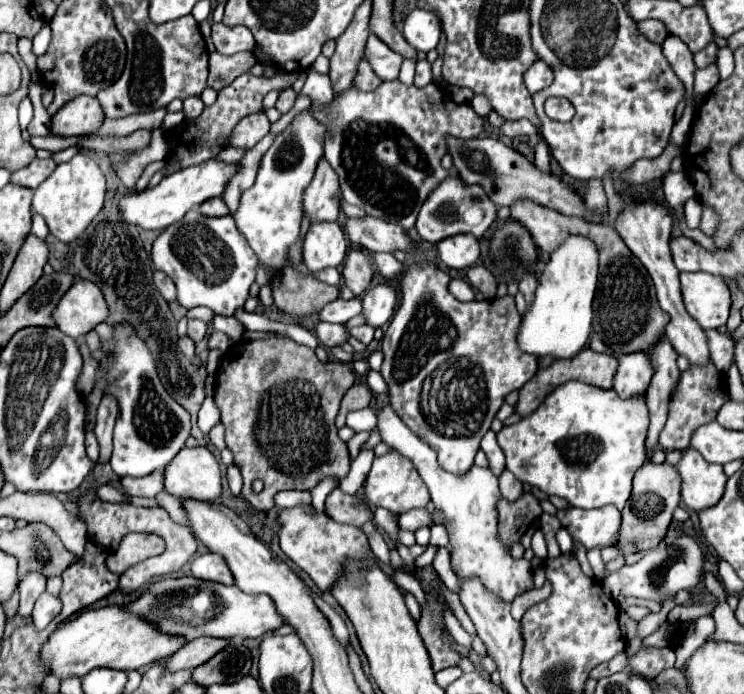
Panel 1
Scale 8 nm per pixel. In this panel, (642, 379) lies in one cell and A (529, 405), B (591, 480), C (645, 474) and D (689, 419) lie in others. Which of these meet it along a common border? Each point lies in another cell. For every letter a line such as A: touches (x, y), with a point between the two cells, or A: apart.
A: touches (616, 372)
B: touches (627, 397)
C: apart
D: apart

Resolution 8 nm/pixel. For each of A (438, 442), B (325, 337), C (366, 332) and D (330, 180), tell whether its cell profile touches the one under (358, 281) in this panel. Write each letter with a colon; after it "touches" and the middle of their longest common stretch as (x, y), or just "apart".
A: touches (371, 263)
B: apart
C: apart
D: apart

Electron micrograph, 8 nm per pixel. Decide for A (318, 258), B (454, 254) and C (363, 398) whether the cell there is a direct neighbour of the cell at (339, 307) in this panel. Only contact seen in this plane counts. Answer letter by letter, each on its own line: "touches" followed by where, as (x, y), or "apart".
A: apart
B: apart
C: apart

